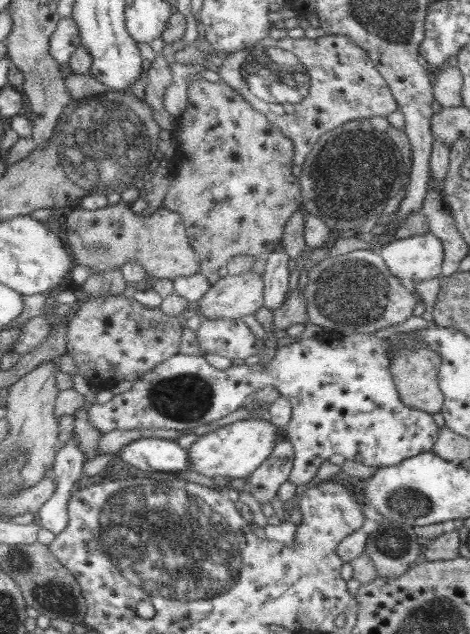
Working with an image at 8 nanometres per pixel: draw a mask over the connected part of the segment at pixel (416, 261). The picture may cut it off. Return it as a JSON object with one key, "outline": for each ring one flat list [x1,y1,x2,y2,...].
{"outline":[[430,233,384,244,379,255,390,274,400,282,406,282,406,287,441,277,444,246]]}

